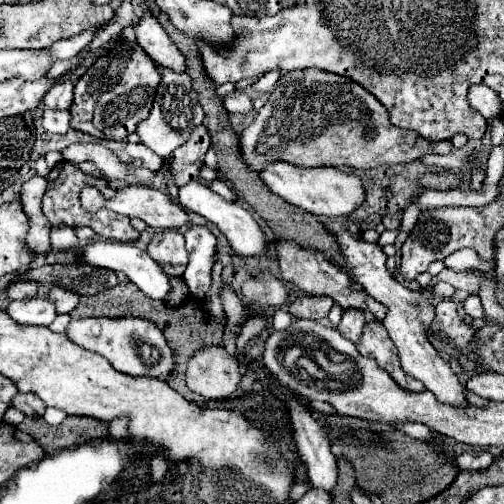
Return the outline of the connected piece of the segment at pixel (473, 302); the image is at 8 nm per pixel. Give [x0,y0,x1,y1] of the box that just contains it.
[463,294,485,320]

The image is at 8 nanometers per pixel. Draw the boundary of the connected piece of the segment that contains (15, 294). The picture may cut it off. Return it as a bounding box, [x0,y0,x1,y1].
[7,282,37,300]

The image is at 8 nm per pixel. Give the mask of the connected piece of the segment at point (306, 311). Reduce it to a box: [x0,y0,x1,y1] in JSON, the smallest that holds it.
[289,296,335,320]

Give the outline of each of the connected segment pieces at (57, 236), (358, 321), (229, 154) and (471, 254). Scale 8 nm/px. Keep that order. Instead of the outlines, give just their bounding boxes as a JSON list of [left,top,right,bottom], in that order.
[[51,226,79,252],[337,308,367,342],[161,22,339,262],[444,248,496,273]]

